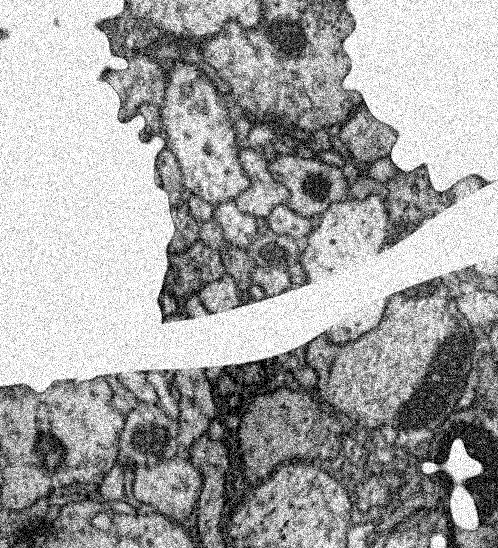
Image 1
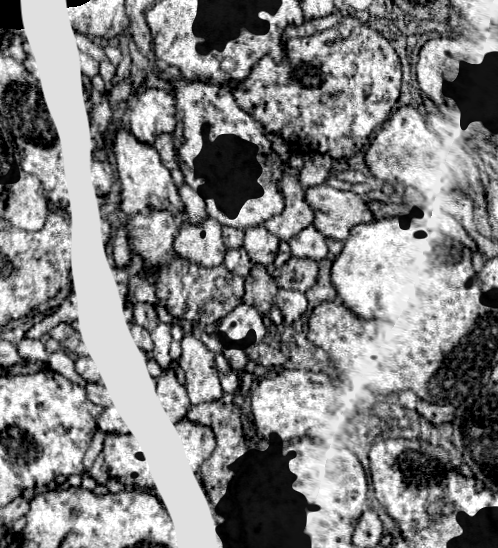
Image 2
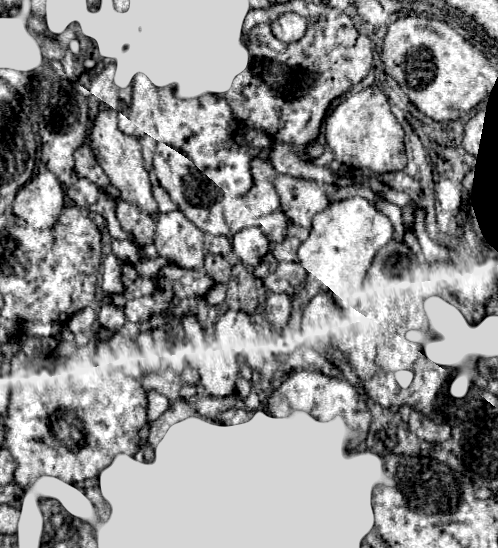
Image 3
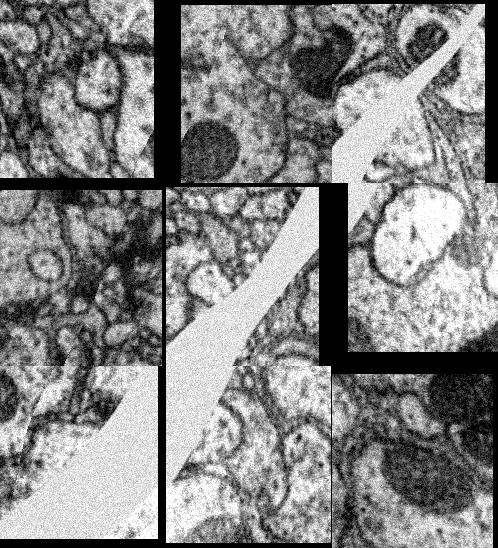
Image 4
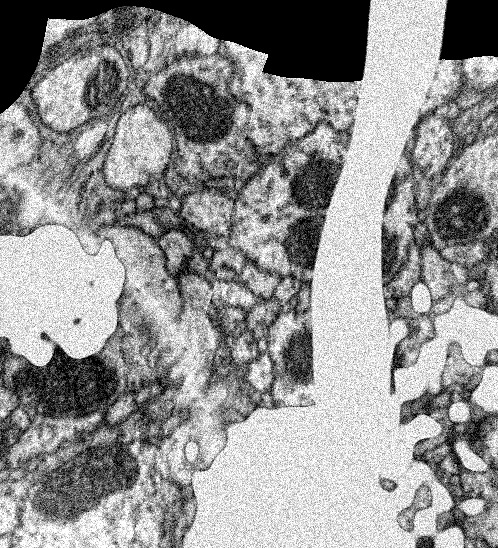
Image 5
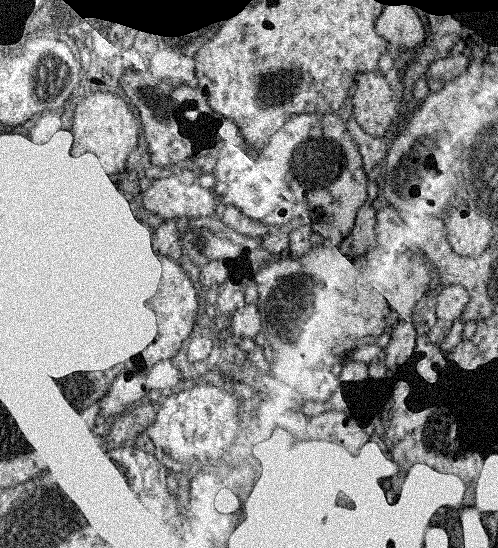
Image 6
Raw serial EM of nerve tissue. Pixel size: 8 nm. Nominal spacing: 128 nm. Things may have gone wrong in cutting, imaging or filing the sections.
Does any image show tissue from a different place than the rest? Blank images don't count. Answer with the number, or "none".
none

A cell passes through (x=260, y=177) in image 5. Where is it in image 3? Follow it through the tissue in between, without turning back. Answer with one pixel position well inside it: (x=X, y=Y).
(x=190, y=151)

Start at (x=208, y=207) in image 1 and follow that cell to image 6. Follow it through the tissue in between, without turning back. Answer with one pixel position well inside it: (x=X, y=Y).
(x=276, y=242)

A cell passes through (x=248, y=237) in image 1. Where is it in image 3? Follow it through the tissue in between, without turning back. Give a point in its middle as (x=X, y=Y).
(x=250, y=245)

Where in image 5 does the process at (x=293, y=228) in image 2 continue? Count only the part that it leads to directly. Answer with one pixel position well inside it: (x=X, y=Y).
(x=210, y=211)

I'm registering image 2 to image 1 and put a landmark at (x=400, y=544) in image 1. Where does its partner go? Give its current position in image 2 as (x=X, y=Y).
(x=423, y=522)

